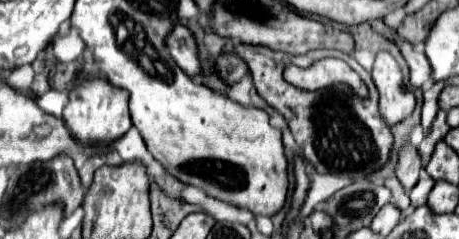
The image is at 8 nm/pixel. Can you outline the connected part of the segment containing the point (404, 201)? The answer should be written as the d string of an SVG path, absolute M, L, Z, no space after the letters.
M389 178L385 180L385 186L392 192L392 203L395 204L403 213L410 209L410 199L403 190L403 186L397 182L397 178Z

